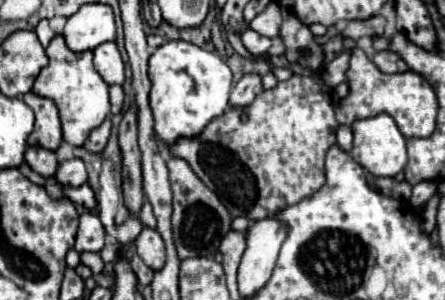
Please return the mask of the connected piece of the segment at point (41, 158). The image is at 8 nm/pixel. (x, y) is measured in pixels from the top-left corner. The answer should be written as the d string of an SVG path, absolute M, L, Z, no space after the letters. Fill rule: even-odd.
M32 146L26 150L24 154L28 166L38 172L40 176L44 178L50 178L54 176L54 172L58 170L58 160L56 160L56 154L52 150L46 150L46 148L40 148L40 146Z

